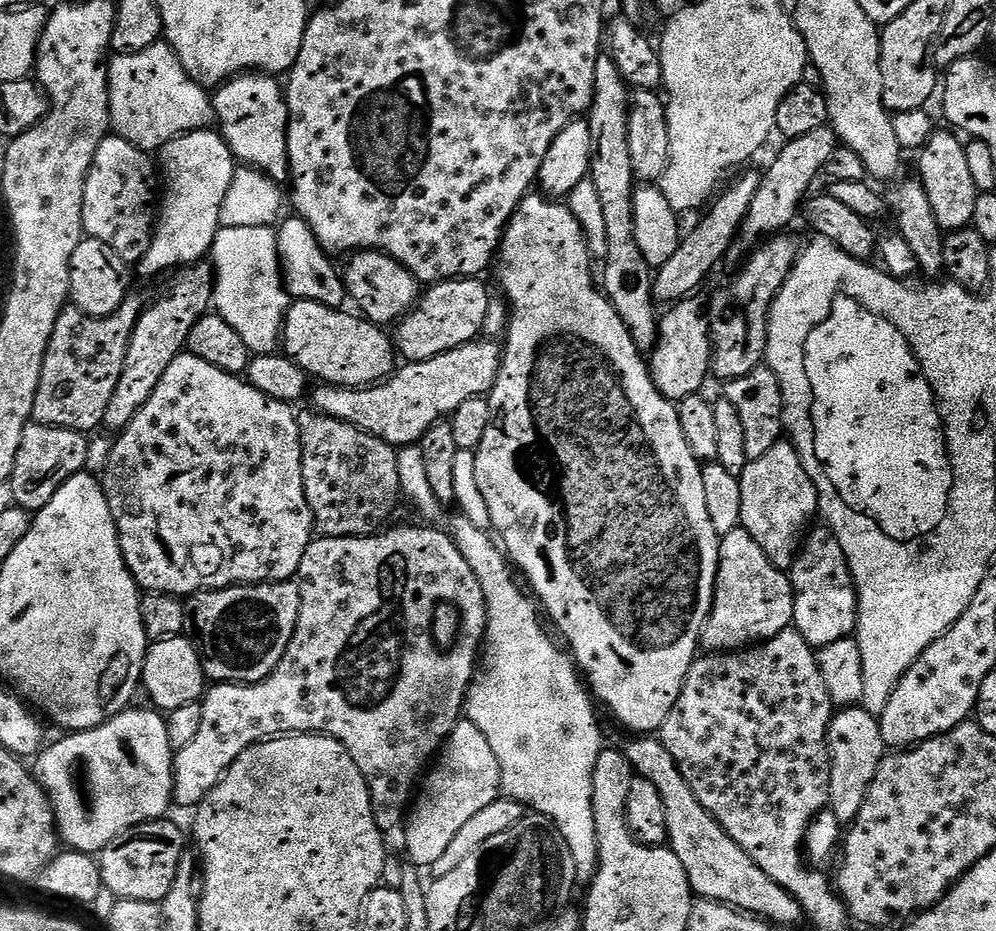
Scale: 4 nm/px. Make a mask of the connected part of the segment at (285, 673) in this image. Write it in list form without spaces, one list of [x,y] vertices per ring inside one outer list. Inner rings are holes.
[[[436,526],[424,527],[428,528],[392,528],[389,532],[380,530],[371,536],[320,536],[313,539],[306,554],[302,554],[302,566],[298,573],[300,613],[296,629],[290,638],[290,646],[286,646],[286,654],[282,654],[282,662],[278,662],[273,672],[265,680],[259,680],[257,684],[216,682],[205,691],[202,697],[202,726],[198,729],[198,735],[183,750],[175,752],[172,757],[172,799],[175,807],[195,809],[196,805],[204,801],[206,794],[210,794],[210,790],[218,786],[218,782],[228,773],[232,763],[250,746],[261,744],[263,740],[270,740],[277,736],[319,734],[333,736],[335,740],[342,742],[350,758],[354,758],[354,766],[362,770],[362,778],[366,778],[374,818],[378,822],[380,831],[391,834],[396,827],[397,831],[405,823],[405,809],[413,803],[414,793],[430,761],[439,753],[444,741],[454,730],[454,726],[462,719],[468,699],[468,689],[471,688],[472,681],[478,672],[478,653],[485,643],[488,631],[486,594],[482,594],[482,582],[474,578],[474,570],[470,570],[466,558],[462,558],[458,546],[447,531],[440,529],[439,532],[436,529],[439,527]],[[441,604],[452,605],[460,614],[460,635],[456,643],[447,650],[441,648],[432,637],[432,619]]]

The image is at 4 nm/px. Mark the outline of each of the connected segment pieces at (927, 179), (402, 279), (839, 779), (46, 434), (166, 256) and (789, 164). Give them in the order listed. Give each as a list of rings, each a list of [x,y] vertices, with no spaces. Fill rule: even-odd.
[[[937,129],[919,151],[918,179],[923,182],[931,209],[938,224],[945,232],[967,227],[974,216],[974,207],[979,196],[970,166],[967,165],[963,141],[950,130]]]
[[[367,250],[351,253],[347,260],[348,265],[343,265],[342,268],[344,292],[356,303],[357,309],[355,308],[355,311],[363,319],[369,320],[372,324],[392,326],[415,308],[417,300],[422,295],[422,285],[414,274],[410,274],[410,270],[406,270],[406,266],[402,266],[397,260],[386,255],[385,252],[369,252]]]
[[[863,706],[839,709],[828,727],[828,753],[830,754],[830,798],[828,808],[838,818],[841,826],[851,824],[862,810],[866,790],[878,774],[878,766],[884,761],[886,745],[877,717],[871,716]]]
[[[29,422],[22,430],[22,442],[18,442],[18,458],[14,458],[14,470],[10,481],[11,503],[27,512],[37,513],[58,494],[58,490],[74,474],[85,471],[89,437],[72,428],[59,428],[49,424]]]
[[[216,130],[174,136],[158,149],[162,195],[158,200],[158,215],[156,227],[152,230],[150,250],[146,250],[138,265],[142,275],[168,274],[188,264],[201,263],[211,253],[215,236],[222,227],[222,202],[226,202],[226,190],[230,190],[230,182],[234,182],[237,167],[236,157]]]
[[[825,126],[818,130],[810,130],[810,134],[802,134],[802,138],[788,140],[785,145],[777,154],[776,161],[768,169],[763,169],[758,194],[754,194],[754,202],[750,202],[748,217],[744,219],[743,239],[759,241],[773,234],[783,233],[787,229],[784,227],[795,216],[797,219],[806,199],[804,191],[811,186],[812,179],[819,172],[823,173],[827,169],[830,158],[838,147],[838,141],[836,131],[831,126]]]

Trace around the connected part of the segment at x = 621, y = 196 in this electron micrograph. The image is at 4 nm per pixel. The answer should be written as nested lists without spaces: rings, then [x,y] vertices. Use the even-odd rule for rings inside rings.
[[[602,54],[594,66],[594,90],[596,93],[592,96],[592,107],[586,116],[592,143],[588,176],[594,182],[594,190],[598,190],[602,215],[606,221],[602,291],[614,306],[614,310],[618,310],[626,330],[630,330],[634,346],[638,346],[641,354],[648,354],[656,347],[658,305],[652,296],[654,270],[646,262],[646,258],[642,258],[642,250],[638,250],[638,238],[634,238],[634,194],[638,181],[634,166],[630,166],[630,89],[622,78],[616,61],[607,54]]]

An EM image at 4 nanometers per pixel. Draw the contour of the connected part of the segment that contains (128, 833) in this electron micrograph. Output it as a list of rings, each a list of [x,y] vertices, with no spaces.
[[[168,818],[147,820],[115,836],[100,853],[98,867],[104,887],[121,900],[160,904],[172,892],[180,859],[184,856],[184,832]]]

